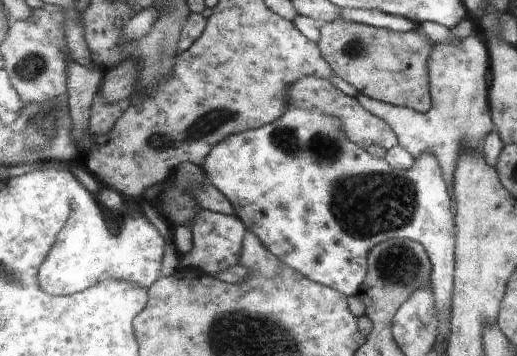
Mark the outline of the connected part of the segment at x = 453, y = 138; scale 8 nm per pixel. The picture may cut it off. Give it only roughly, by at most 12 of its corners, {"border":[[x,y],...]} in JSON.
{"border":[[474,33],[435,44],[425,113],[356,96],[414,159],[456,169],[491,128],[489,54]]}

